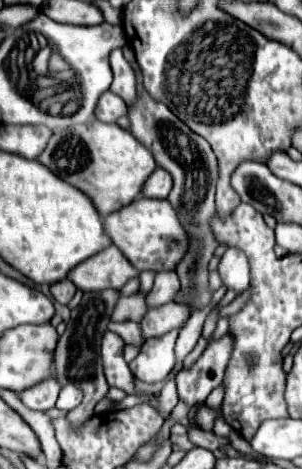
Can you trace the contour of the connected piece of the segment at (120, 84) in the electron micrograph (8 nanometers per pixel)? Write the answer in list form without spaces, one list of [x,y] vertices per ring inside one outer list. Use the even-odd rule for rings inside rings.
[[[115,49],[111,53],[111,69],[113,69],[113,83],[111,83],[111,91],[115,95],[119,95],[127,105],[135,103],[137,97],[137,81],[135,81],[135,73],[131,69],[131,65],[125,61],[121,49]]]

